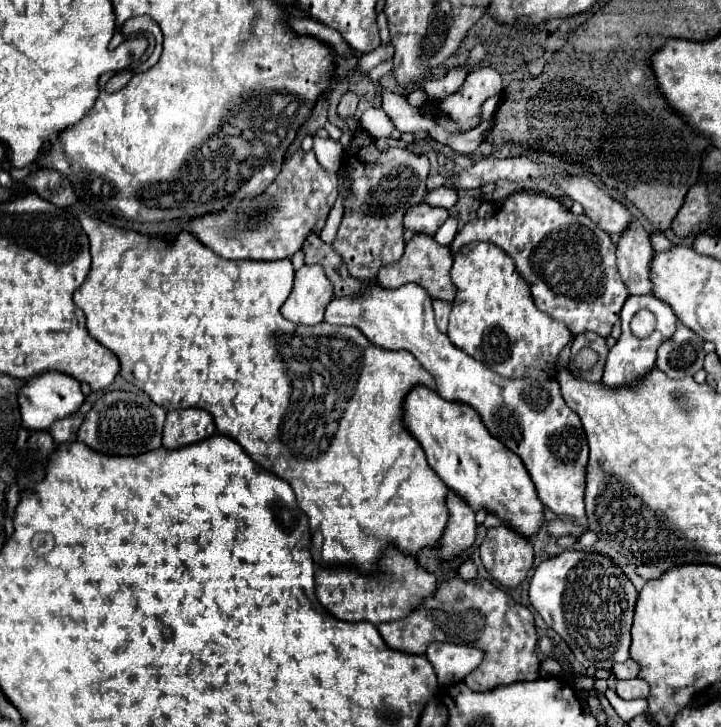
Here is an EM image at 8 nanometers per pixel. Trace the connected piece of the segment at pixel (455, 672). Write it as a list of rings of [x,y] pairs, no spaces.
[[[431,643],[425,657],[433,665],[441,687],[463,681],[483,661],[481,649],[455,643]]]

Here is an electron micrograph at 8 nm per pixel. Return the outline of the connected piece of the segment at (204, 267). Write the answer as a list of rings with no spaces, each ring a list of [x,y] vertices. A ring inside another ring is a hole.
[[[79,211],[77,219],[93,247],[93,277],[87,277],[81,289],[77,289],[73,295],[75,305],[85,313],[89,335],[119,357],[121,377],[133,383],[135,387],[143,389],[153,399],[153,403],[157,403],[165,411],[189,409],[189,407],[209,411],[213,415],[213,421],[219,433],[231,439],[237,439],[237,443],[247,451],[247,455],[255,463],[261,463],[261,467],[285,479],[295,491],[299,507],[309,517],[309,529],[321,531],[323,535],[323,549],[321,549],[323,565],[349,567],[349,569],[357,567],[357,571],[361,571],[363,575],[377,575],[379,561],[383,557],[385,547],[395,545],[399,551],[417,555],[421,549],[435,547],[441,541],[449,521],[449,509],[447,509],[449,487],[445,487],[445,483],[433,471],[429,471],[429,467],[425,465],[425,453],[419,441],[415,441],[413,435],[403,425],[401,409],[409,391],[417,385],[425,385],[435,391],[433,375],[421,369],[417,359],[413,359],[413,355],[409,355],[407,351],[381,351],[373,347],[373,343],[369,343],[365,335],[361,335],[355,327],[337,327],[325,321],[317,327],[305,327],[305,325],[295,325],[283,319],[279,309],[291,293],[293,275],[295,275],[291,259],[273,261],[273,263],[227,261],[217,257],[211,249],[207,249],[189,233],[181,233],[173,243],[165,243],[159,237],[147,237],[129,229],[117,229],[109,223],[103,223],[97,217],[87,215],[85,211]],[[137,373],[147,373],[147,379],[139,379]]]

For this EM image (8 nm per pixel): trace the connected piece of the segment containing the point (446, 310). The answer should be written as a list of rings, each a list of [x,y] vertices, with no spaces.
[[[433,301],[433,311],[437,319],[437,327],[441,333],[447,333],[447,317],[451,313],[451,303],[447,301]]]

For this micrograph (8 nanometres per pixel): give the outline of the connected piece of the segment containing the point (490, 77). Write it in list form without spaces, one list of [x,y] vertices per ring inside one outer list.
[[[475,67],[455,93],[437,101],[437,107],[431,103],[431,113],[451,117],[461,131],[467,131],[479,125],[481,105],[499,91],[501,75],[493,67]]]

